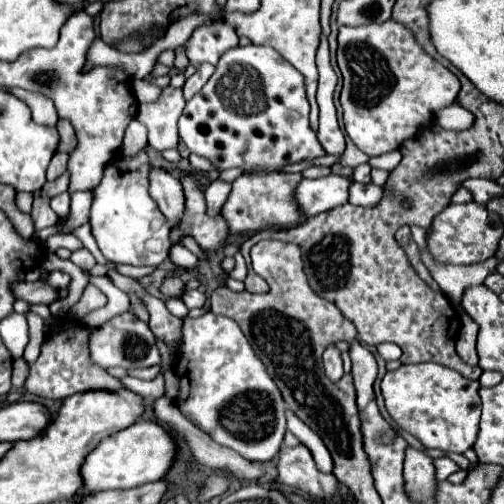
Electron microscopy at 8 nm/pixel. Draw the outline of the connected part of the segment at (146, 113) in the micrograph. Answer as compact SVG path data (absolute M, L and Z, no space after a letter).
M167 87L163 89L161 97L153 103L139 105L137 119L149 131L149 145L157 151L175 149L179 143L179 129L177 121L183 113L185 99L181 89Z

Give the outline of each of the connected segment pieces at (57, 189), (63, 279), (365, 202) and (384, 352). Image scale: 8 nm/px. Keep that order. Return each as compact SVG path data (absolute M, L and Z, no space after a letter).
M65 171L59 179L55 179L53 182L47 181L44 184L42 191L48 197L52 198L60 193L65 193L67 187L69 187L69 171Z
M51 271L49 277L45 279L45 283L55 287L55 289L67 289L69 281L71 281L71 277L67 273L61 273L61 271Z
M353 183L349 189L349 203L351 205L361 205L361 207L375 207L383 199L383 189L377 185L363 185L363 183Z
M381 343L381 345L377 345L377 351L385 361L395 361L401 357L401 347L393 345L393 343Z

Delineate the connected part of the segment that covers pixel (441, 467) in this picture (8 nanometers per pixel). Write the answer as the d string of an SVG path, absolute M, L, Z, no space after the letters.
M441 457L441 459L433 459L433 465L435 465L435 477L439 481L447 479L451 473L457 471L457 465L449 459L449 457Z

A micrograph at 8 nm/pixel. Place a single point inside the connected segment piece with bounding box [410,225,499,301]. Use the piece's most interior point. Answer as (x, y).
(452, 278)

